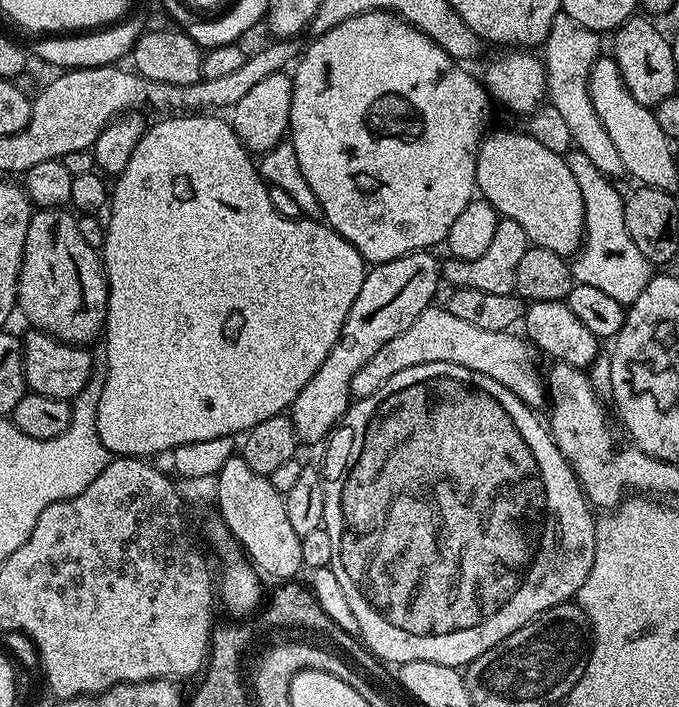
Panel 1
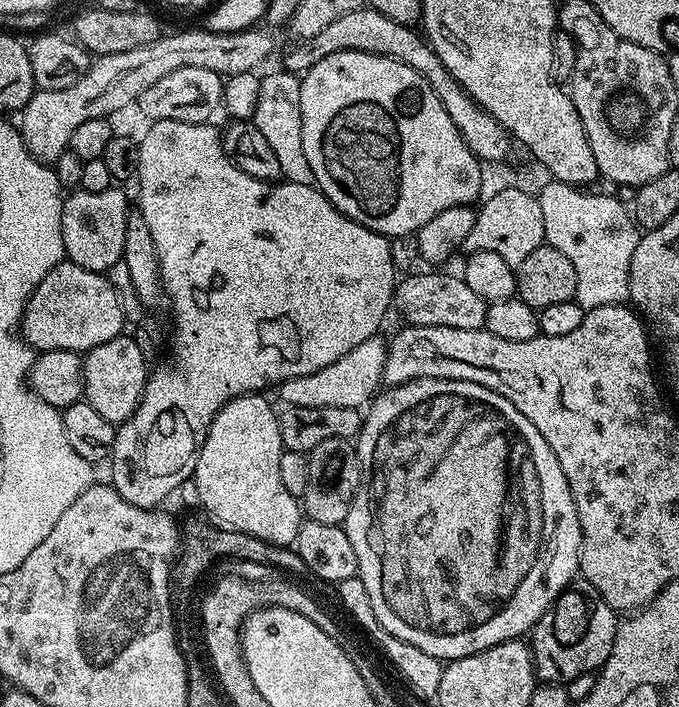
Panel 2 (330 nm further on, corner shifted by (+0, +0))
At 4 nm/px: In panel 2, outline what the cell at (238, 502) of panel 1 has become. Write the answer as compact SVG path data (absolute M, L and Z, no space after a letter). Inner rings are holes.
M264 394L239 396L218 410L202 442L194 479L198 486L199 507L205 508L219 527L233 528L235 532L245 532L271 544L292 546L296 543L296 535L302 523L302 504L290 494L290 490L286 490L286 485L278 474L278 458L282 458L286 449L282 442L277 409L272 409L272 404L266 397Z

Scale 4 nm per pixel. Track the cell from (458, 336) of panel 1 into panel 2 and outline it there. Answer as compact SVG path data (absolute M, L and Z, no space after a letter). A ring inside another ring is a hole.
M377 334L366 338L350 354L345 354L343 358L338 358L338 362L330 362L330 366L322 366L322 370L314 370L314 374L306 374L298 378L290 378L285 384L279 385L281 405L297 408L298 406L346 406L347 408L363 409L381 391L384 379L384 363L388 346L383 335Z

